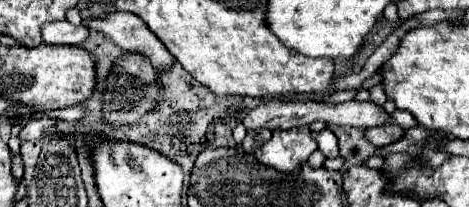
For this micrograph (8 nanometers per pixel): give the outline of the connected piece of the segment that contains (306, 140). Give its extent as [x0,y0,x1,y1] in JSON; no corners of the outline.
[255,126,317,172]

